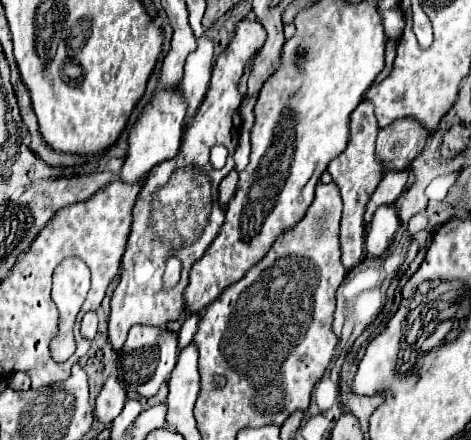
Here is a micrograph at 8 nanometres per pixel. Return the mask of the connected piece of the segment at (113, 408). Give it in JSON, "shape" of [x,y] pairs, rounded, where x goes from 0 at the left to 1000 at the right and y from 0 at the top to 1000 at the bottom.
{"shape":[[[238,855],[225,864],[221,882],[212,886],[212,895],[204,905],[200,941],[217,964],[234,964],[259,936],[263,914],[268,914],[268,886],[251,868],[251,859]]]}

